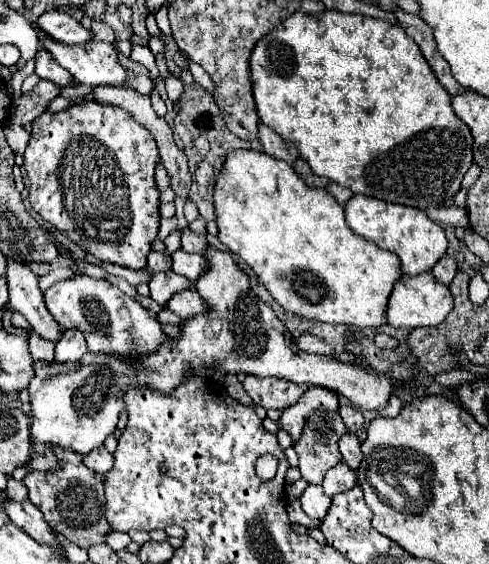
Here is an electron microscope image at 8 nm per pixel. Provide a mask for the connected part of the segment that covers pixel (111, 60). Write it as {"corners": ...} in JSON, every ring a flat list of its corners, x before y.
{"corners":[[38,31,42,49,50,51,54,61,68,69,82,85,124,85,126,71,116,59,116,49,104,41,90,41,86,45,62,45,50,41,46,33]]}

